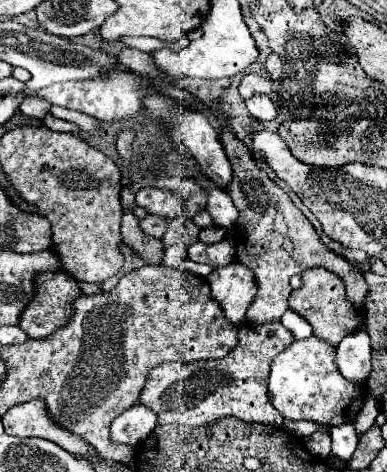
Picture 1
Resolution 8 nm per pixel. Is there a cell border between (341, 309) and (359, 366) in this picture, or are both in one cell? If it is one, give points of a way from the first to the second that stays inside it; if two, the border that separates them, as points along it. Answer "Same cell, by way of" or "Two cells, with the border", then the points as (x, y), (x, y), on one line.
Two cells, with the border (335, 347), (337, 347), (337, 344), (339, 344), (341, 340), (345, 339), (345, 336), (350, 336), (352, 333), (358, 332), (359, 330), (365, 328)

